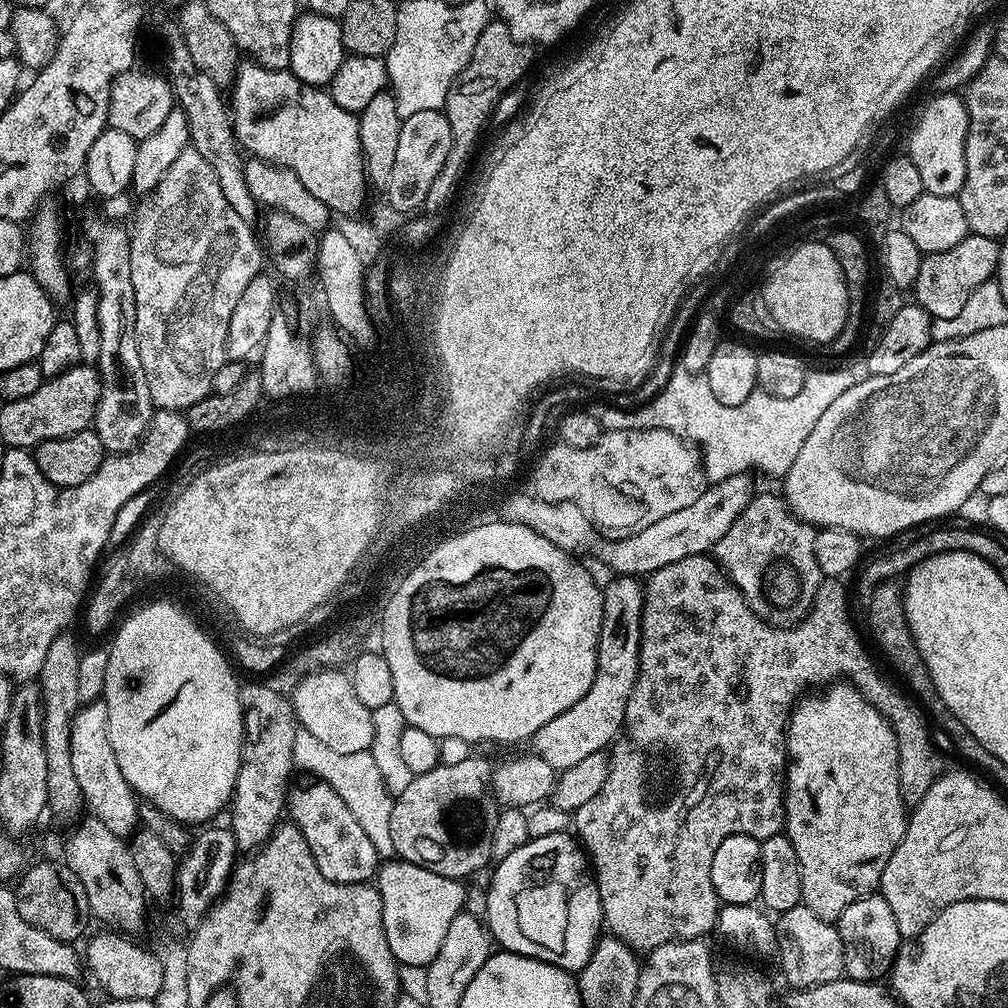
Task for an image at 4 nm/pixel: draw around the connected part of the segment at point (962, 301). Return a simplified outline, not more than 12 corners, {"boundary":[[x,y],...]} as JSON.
{"boundary":[[969,234],[921,259],[915,303],[949,320],[993,279],[1000,244]]}

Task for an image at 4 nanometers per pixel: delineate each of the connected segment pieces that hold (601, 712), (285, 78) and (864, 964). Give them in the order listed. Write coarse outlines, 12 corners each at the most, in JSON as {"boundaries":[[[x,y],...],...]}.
{"boundaries":[[[613,575],[594,682],[530,741],[557,770],[604,752],[638,678],[644,584]],[[241,70],[239,147],[336,214],[369,185],[359,115],[291,70]],[[883,896],[846,906],[844,976],[879,981],[902,943]]]}

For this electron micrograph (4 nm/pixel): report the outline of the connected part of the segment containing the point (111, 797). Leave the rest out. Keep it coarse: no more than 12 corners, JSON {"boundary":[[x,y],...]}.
{"boundary":[[109,705],[77,709],[70,761],[83,803],[114,834],[138,797],[110,746]]}

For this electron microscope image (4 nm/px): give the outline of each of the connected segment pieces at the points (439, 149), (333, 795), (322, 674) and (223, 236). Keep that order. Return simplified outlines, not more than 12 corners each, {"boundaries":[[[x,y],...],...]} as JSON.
{"boundaries":[[[443,110],[402,119],[386,185],[396,212],[426,205],[450,154]],[[317,778],[286,812],[322,878],[369,883],[382,857],[347,804]],[[344,670],[310,672],[296,723],[338,754],[367,752],[373,709]],[[191,146],[130,228],[153,405],[213,395],[266,256]]]}

